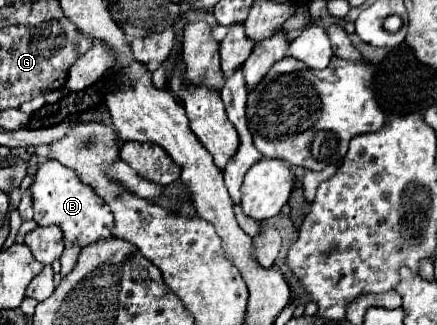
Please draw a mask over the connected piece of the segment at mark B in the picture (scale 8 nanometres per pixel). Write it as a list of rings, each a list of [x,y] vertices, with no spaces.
[[[45,161],[33,179],[33,211],[39,225],[57,225],[63,231],[65,247],[79,245],[85,249],[91,243],[113,237],[113,213],[109,205],[95,193],[93,187],[81,183],[77,173],[59,161]]]

